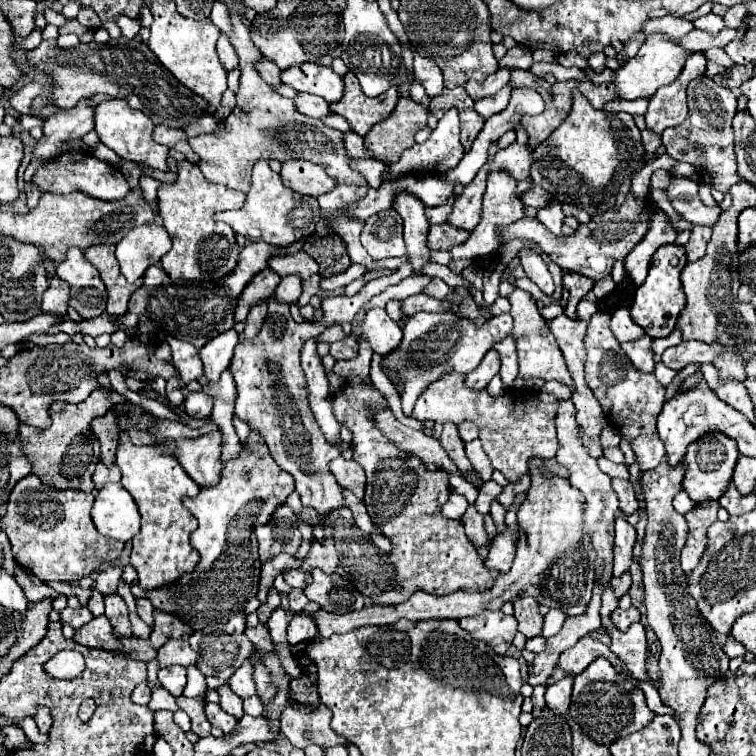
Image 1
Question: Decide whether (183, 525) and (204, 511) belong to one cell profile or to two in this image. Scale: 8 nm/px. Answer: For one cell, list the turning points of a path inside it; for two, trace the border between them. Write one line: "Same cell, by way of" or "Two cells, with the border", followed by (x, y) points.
Two cells, with the border (192, 543), (190, 542), (190, 536), (194, 530), (197, 530), (199, 522), (192, 512), (184, 506), (183, 502)

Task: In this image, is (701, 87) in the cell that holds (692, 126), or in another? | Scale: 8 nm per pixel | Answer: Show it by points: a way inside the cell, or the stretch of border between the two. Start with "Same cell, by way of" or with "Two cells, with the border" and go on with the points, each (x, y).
Same cell, by way of (696, 106)

